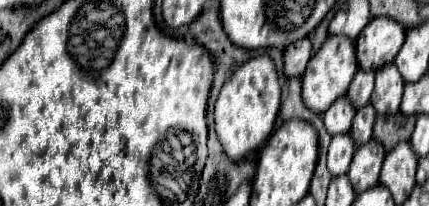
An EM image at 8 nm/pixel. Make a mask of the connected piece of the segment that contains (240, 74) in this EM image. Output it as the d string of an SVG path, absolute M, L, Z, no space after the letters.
M258 56L242 64L230 80L222 86L216 100L216 134L230 158L244 158L248 152L258 150L268 140L280 108L280 82L270 56Z

